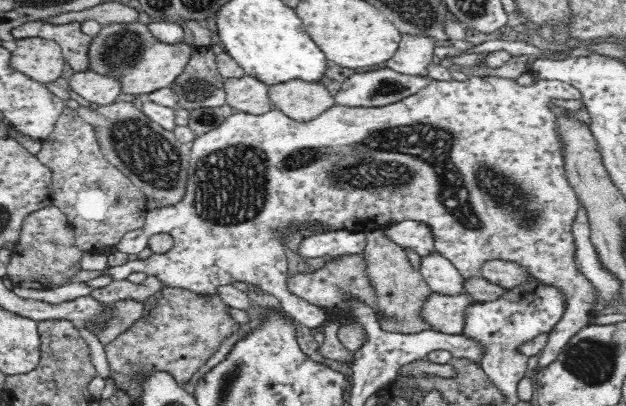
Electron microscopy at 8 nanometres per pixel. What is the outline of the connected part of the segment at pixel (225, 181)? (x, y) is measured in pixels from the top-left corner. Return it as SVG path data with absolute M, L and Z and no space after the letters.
M468 74L464 81L446 80L432 81L426 87L423 87L413 96L405 97L396 103L391 103L380 107L362 107L362 106L343 106L334 104L326 111L323 111L318 117L307 122L299 122L284 114L282 110L272 107L272 109L262 114L251 114L250 112L234 111L224 119L224 123L200 135L194 139L191 144L191 154L189 157L189 170L187 171L186 189L182 199L178 203L169 206L158 206L149 209L146 212L145 223L141 229L129 232L118 248L112 249L108 253L124 252L133 256L138 255L145 247L147 241L156 233L170 233L174 238L174 248L166 253L154 253L148 259L139 261L132 260L126 265L120 267L108 267L101 275L109 277L112 282L126 280L131 273L142 272L153 275L161 284L162 288L177 288L178 290L187 290L199 295L216 294L216 287L230 285L232 281L250 282L260 286L264 292L274 296L280 295L284 289L284 283L287 279L287 259L285 257L280 241L277 241L277 232L274 233L274 227L282 227L294 224L294 232L299 232L302 236L308 237L312 232L306 232L306 225L314 223L324 223L329 232L348 230L352 232L361 232L365 234L373 229L385 229L385 227L401 223L402 221L412 220L426 223L435 236L434 248L443 257L450 259L451 263L460 270L464 278L476 277L482 278L479 268L482 263L498 259L518 264L520 268L525 269L530 276L547 283L547 285L557 285L569 298L566 303L564 317L554 325L548 337L548 345L545 351L540 354L539 367L550 365L556 357L566 347L568 340L574 337L578 331L586 327L588 319L592 316L593 309L591 303L596 301L596 292L588 284L576 268L574 268L574 236L572 236L572 225L576 219L577 211L582 206L577 198L575 189L569 184L564 175L564 162L561 154L561 143L557 136L557 127L555 124L555 115L548 108L550 99L581 99L579 91L558 80L537 80L535 85L521 86L516 79L500 77L496 74Z

